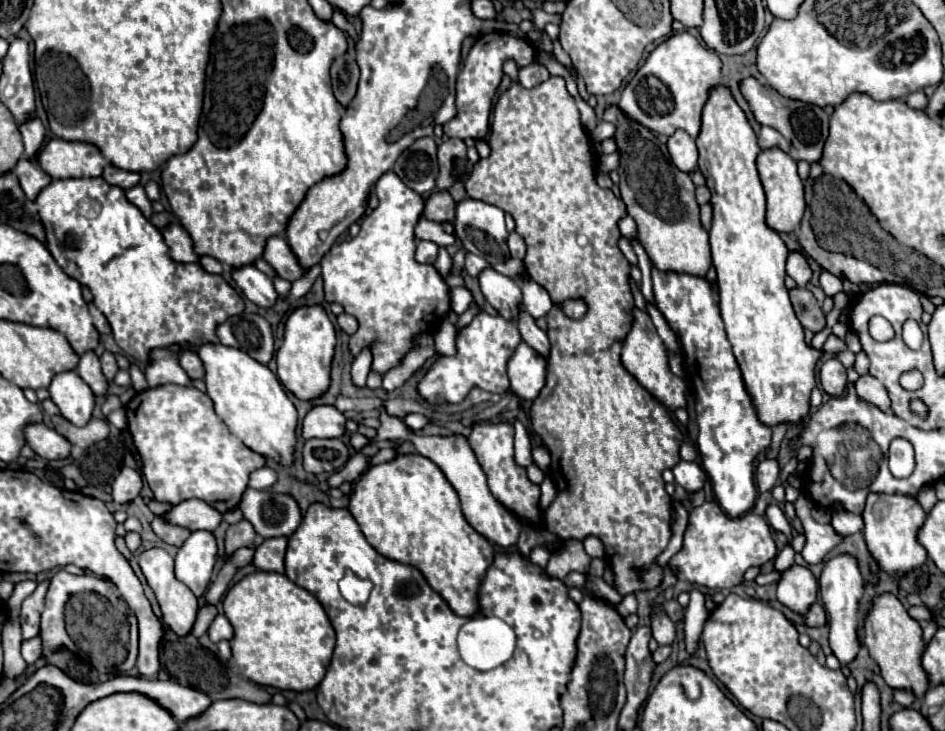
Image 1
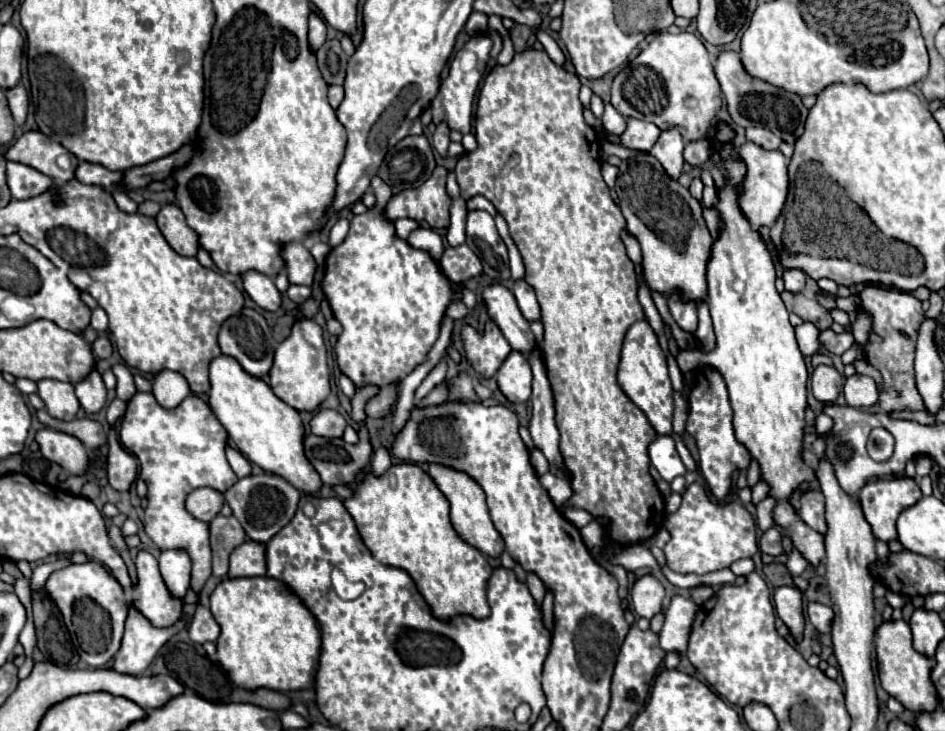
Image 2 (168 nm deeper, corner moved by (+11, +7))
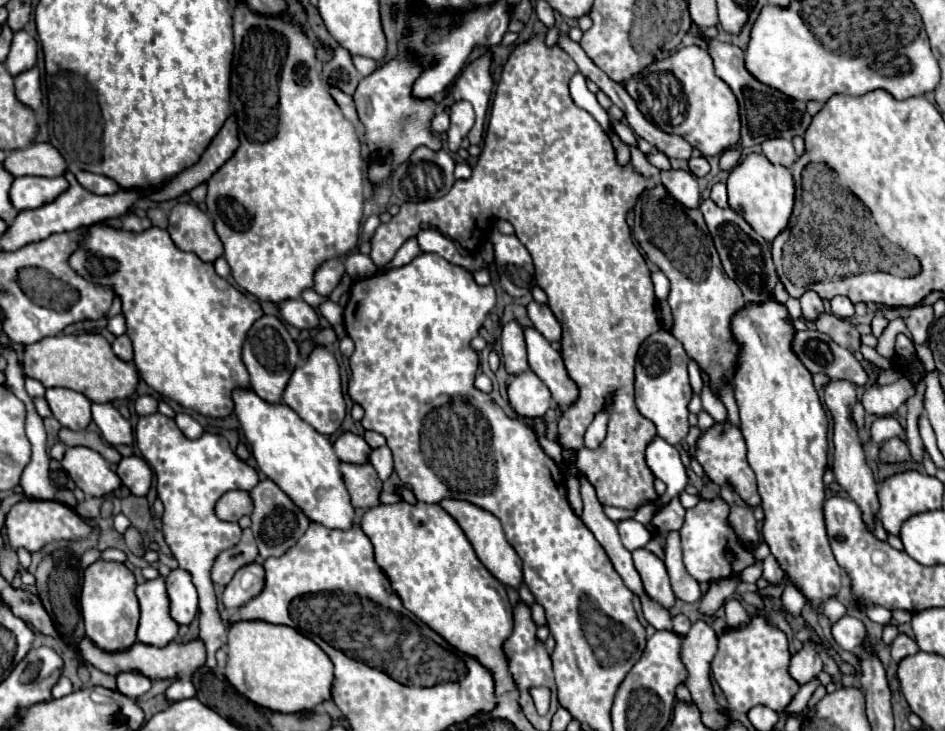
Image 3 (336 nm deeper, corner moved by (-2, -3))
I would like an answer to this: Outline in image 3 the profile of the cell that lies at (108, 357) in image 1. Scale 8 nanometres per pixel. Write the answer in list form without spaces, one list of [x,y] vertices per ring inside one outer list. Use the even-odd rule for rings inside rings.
[[[128,335],[116,337],[114,343],[112,343],[112,349],[114,349],[114,353],[116,353],[118,359],[122,359],[122,361],[126,361],[126,363],[132,361],[132,343],[130,343]]]

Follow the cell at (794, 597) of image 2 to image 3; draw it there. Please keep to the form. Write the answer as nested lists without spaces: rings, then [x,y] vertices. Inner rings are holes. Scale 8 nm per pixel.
[[[808,639],[804,641],[802,649],[792,657],[790,661],[790,675],[800,683],[808,683],[812,677],[816,677],[822,671],[822,659],[818,655],[818,645]]]

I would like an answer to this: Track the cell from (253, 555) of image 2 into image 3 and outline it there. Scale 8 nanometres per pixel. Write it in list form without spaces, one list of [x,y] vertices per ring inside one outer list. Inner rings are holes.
[[[250,563],[248,567],[242,567],[240,571],[236,571],[234,579],[226,585],[226,591],[224,591],[226,609],[234,611],[244,603],[248,603],[250,599],[254,599],[256,595],[260,595],[266,581],[264,577],[266,573],[260,563]]]

